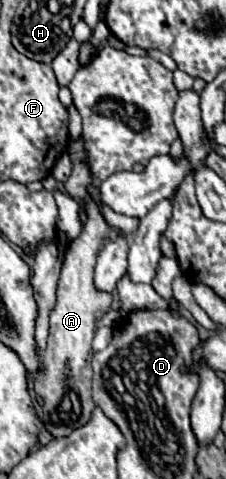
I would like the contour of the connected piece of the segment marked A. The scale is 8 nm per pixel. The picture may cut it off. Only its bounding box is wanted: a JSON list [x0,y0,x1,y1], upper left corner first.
[35,138,113,436]

